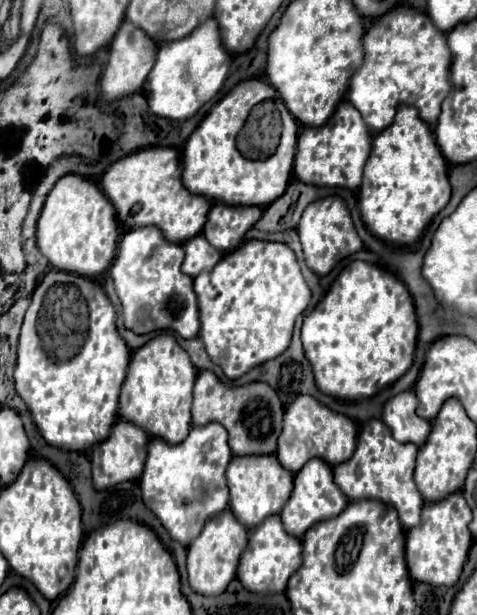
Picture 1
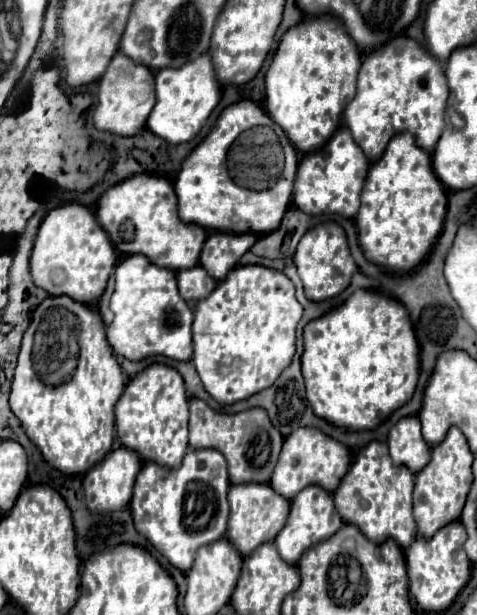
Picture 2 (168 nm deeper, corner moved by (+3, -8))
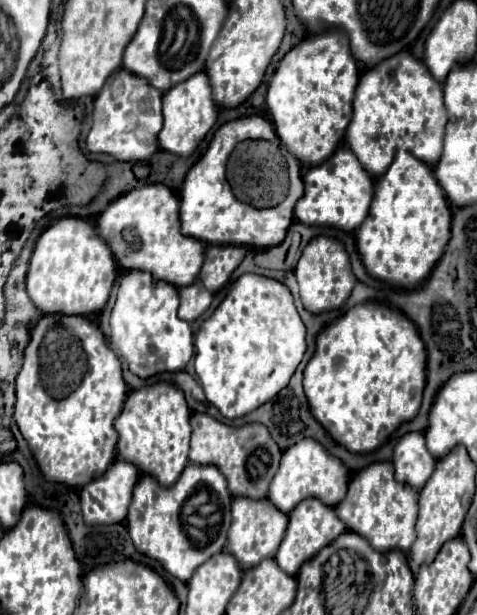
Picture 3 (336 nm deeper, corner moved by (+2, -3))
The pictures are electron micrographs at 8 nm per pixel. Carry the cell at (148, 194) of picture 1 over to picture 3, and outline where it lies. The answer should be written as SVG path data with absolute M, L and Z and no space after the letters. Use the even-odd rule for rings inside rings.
M159 183L137 187L109 203L97 219L97 231L111 247L113 257L123 271L149 271L155 279L171 283L177 289L195 283L205 259L205 245L181 235L179 201Z

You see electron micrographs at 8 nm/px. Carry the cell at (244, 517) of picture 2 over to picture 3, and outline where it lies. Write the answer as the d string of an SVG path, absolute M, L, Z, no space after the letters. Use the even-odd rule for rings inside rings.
M235 497L233 499L233 523L229 529L229 539L227 539L227 553L237 559L241 569L257 567L263 559L275 559L275 553L279 549L279 543L283 541L287 523L289 523L287 515L275 509L269 499L253 501L247 497Z

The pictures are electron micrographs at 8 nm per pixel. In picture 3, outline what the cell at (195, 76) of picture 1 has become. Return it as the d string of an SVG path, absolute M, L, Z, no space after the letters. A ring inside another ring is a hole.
M203 71L175 85L171 91L163 95L163 119L165 123L159 133L161 149L179 157L193 155L193 151L205 139L205 135L209 133L209 129L215 125L215 119L217 119L217 107L211 99L211 85Z

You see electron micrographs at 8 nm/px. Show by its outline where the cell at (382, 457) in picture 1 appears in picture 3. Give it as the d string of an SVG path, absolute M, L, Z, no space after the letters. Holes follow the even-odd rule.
M373 463L349 481L349 491L345 499L335 507L335 513L349 531L363 535L377 551L399 549L407 553L415 541L417 499L419 495L415 489L395 481L391 463Z

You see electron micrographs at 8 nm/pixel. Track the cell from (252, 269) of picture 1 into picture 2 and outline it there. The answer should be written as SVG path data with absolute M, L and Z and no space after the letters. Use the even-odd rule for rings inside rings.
M260 264L236 266L228 272L218 286L194 306L194 356L192 362L204 382L204 388L220 404L234 404L236 400L248 398L276 382L282 370L292 362L296 350L296 324L302 318L302 306L296 300L296 290L292 280L274 268Z

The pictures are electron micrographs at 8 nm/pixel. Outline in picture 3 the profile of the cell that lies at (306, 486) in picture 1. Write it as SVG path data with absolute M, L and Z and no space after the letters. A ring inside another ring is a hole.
M305 499L301 501L291 513L289 513L289 527L285 533L285 539L277 551L277 565L291 577L295 577L299 573L299 567L307 561L313 559L323 547L327 547L327 543L331 543L335 537L339 537L345 531L343 521L335 515L333 507L323 505L319 499Z

